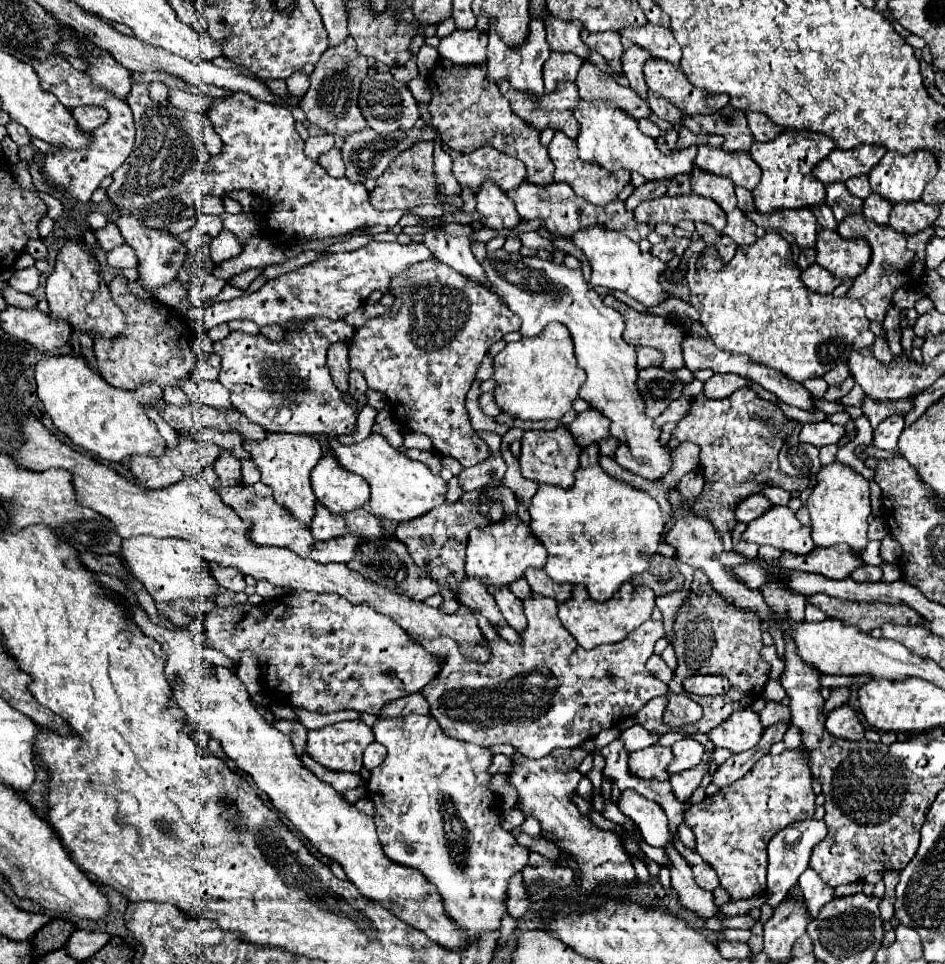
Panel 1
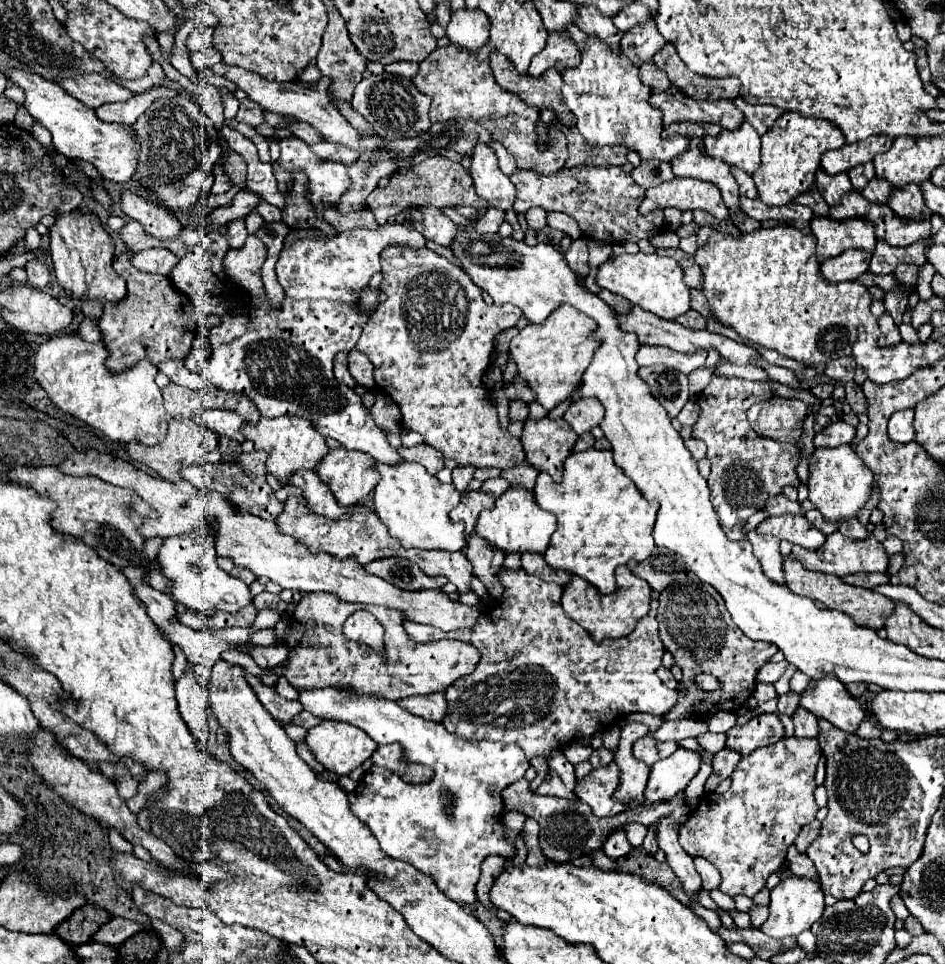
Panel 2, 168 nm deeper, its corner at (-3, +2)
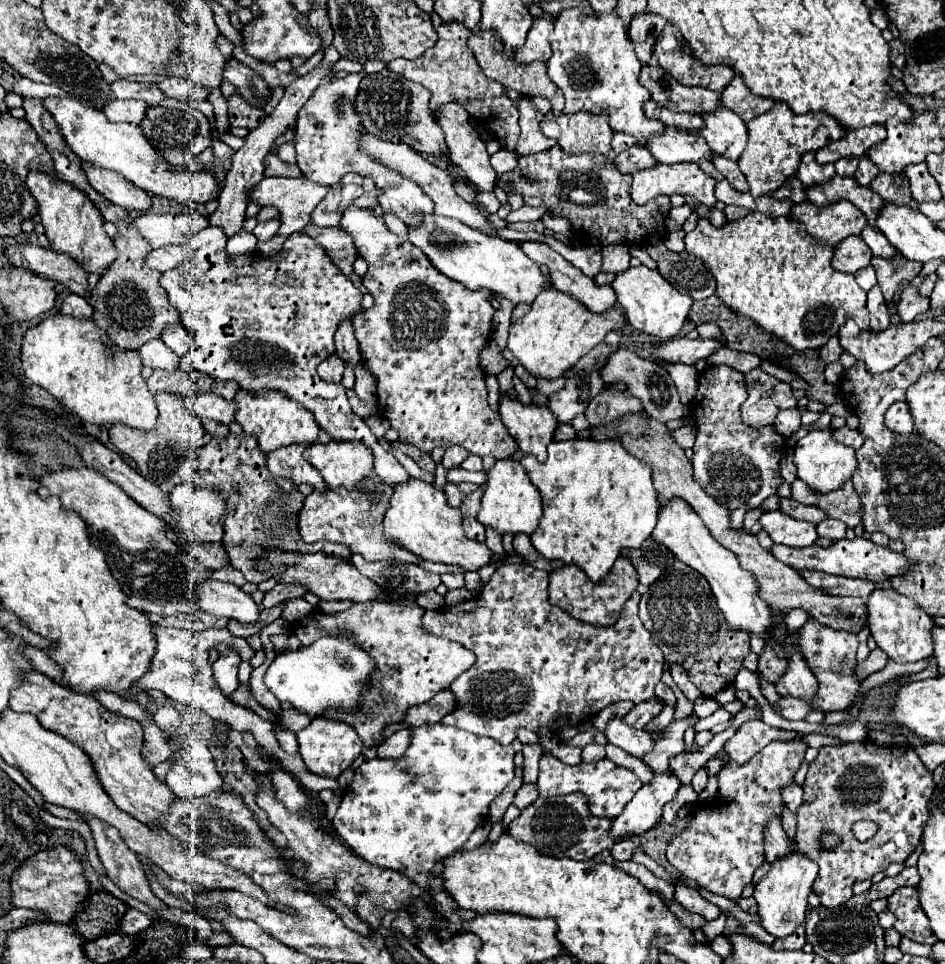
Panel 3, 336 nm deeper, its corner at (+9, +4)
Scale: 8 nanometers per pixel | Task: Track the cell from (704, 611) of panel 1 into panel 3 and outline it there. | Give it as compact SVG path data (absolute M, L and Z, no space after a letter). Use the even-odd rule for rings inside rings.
M680 561L662 573L662 577L642 595L640 619L654 643L662 649L666 661L684 667L690 681L706 697L714 697L716 691L732 685L744 655L750 651L750 635L734 633L734 629L722 621L722 613L718 613L718 607L714 605L708 581Z

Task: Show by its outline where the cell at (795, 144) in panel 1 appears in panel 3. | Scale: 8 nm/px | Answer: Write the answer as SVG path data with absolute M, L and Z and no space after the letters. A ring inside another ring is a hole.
M774 103L774 107L768 113L748 121L746 125L748 125L748 145L742 151L738 165L750 183L752 197L760 197L760 195L768 195L768 191L776 191L790 175L798 171L800 157L804 153L816 151L818 147L838 141L846 133L846 129L842 129L842 125L838 125L834 117L822 111L796 115L792 113L792 109L788 109L786 103Z

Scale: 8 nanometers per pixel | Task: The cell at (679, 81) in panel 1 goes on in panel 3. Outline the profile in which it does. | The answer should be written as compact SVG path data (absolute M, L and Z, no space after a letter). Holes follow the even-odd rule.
M667 22L654 47L654 55L658 55L662 69L682 85L700 85L722 93L722 89L726 89L726 85L732 81L734 69L728 65L702 65L702 61L694 59L684 44L679 29Z

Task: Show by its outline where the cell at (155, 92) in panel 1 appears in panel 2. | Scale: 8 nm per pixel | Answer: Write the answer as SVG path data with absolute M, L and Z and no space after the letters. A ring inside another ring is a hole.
M152 87L144 93L134 95L124 103L104 103L96 109L96 115L100 121L106 121L106 123L134 123L152 105L154 99L168 95L166 91L168 89Z

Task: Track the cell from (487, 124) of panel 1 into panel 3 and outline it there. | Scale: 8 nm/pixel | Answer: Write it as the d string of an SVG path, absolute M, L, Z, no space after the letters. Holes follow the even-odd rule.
M450 21L450 25L442 23L438 27L438 43L432 49L428 49L422 57L414 61L396 59L388 67L410 81L424 85L432 93L432 99L430 99L432 111L440 107L440 103L456 101L456 103L462 103L470 113L470 117L476 117L480 123L518 123L516 105L506 97L504 87L498 81L490 81L482 73L480 65L476 63L472 51L466 45L468 37L470 37L470 29L466 29L466 25L458 21L454 23Z

